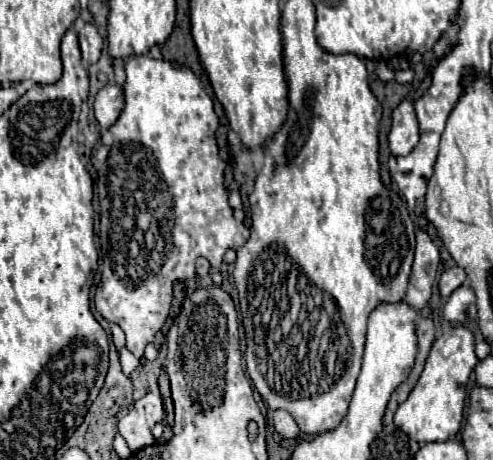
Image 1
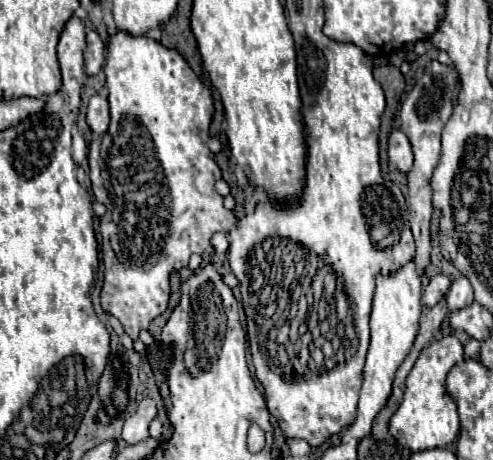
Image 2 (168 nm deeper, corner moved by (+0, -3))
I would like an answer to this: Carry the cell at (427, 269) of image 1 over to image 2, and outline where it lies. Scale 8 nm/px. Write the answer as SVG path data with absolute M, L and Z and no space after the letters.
M433 59L431 63L427 63L425 73L421 75L421 79L415 83L415 87L411 89L411 93L405 97L405 101L401 105L401 115L399 115L401 131L411 141L413 155L415 155L415 163L413 163L411 171L407 173L407 185L409 185L409 213L411 213L409 223L413 229L415 243L417 243L417 255L413 261L417 263L419 269L425 269L429 265L429 251L431 251L429 221L431 221L431 213L433 213L431 175L441 157L441 131L451 117L459 89L461 89L461 83L459 83L457 69L453 65L443 65L437 59Z

